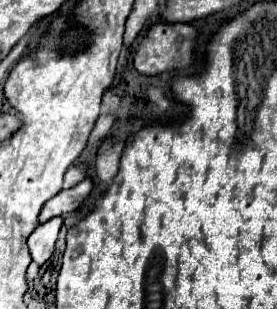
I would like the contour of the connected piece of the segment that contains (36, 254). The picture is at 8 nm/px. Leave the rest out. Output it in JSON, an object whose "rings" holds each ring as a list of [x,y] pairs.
{"rings":[[[57,216],[57,218],[51,218],[49,222],[39,224],[35,228],[35,232],[29,236],[27,244],[29,244],[29,250],[31,250],[31,258],[37,264],[45,264],[51,258],[61,226],[63,226],[63,218]]]}

